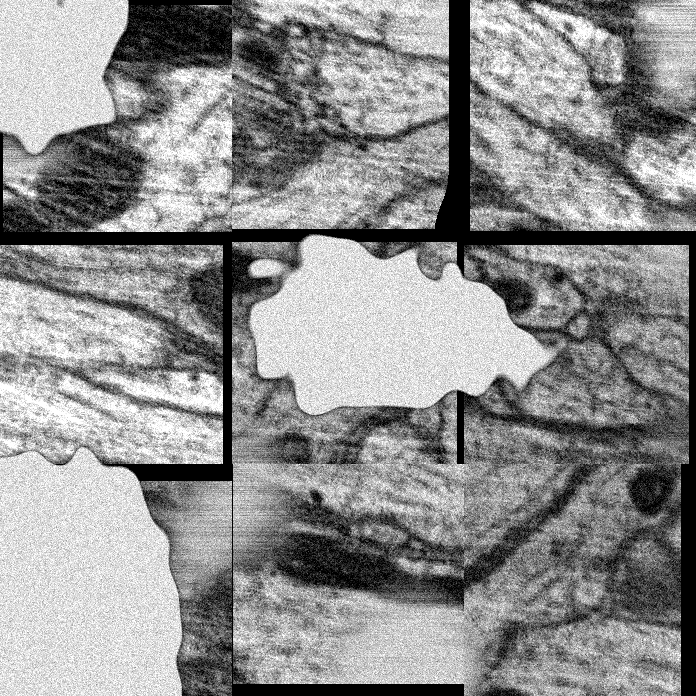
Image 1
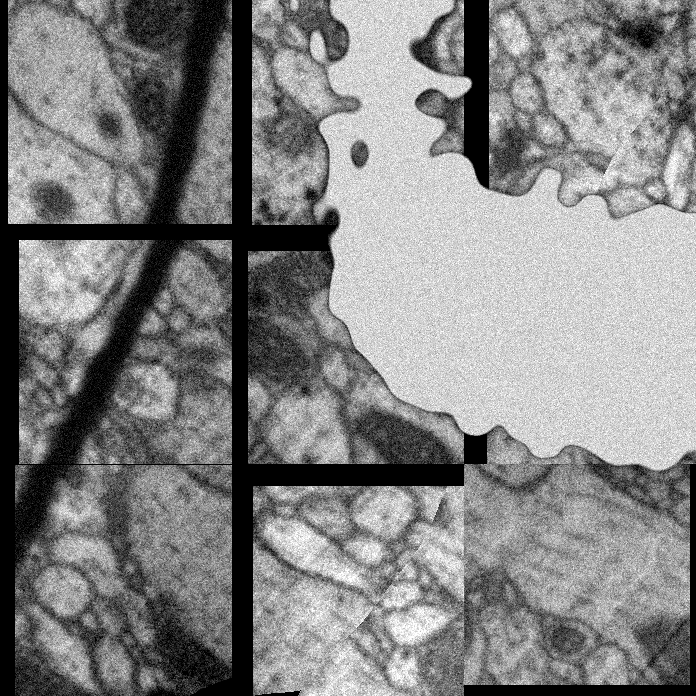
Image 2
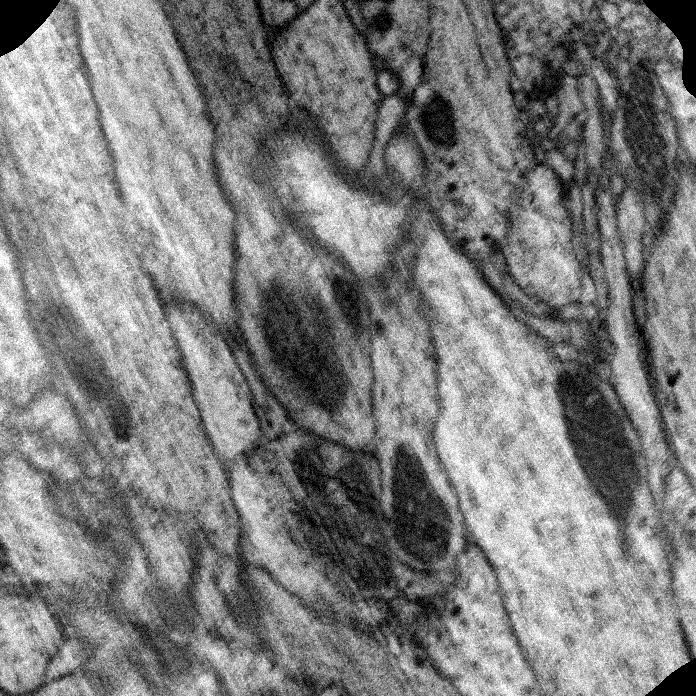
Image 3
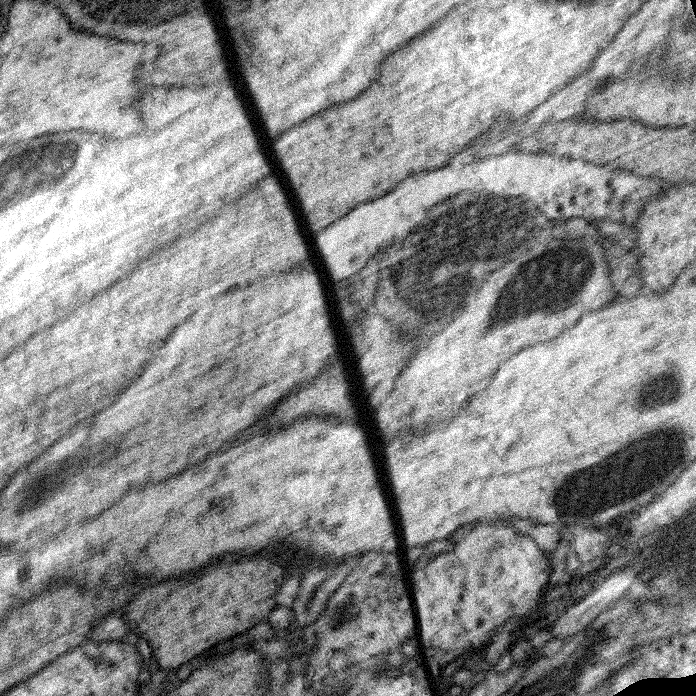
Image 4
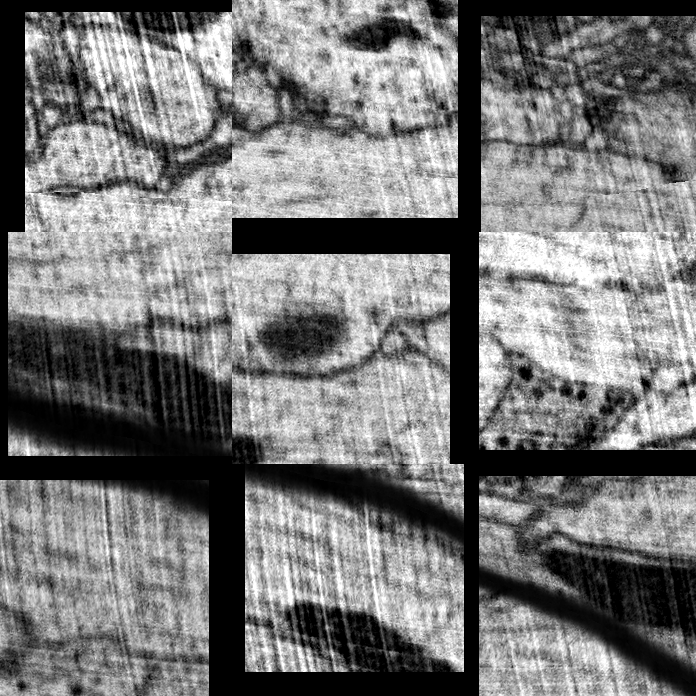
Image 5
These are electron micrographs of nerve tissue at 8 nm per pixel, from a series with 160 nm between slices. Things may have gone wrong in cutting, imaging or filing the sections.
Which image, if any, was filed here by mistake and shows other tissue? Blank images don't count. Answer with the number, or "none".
2

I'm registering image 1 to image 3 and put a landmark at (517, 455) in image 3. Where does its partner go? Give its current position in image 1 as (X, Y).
(275, 631)

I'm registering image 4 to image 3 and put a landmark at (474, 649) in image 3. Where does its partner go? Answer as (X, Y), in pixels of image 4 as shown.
(664, 216)

